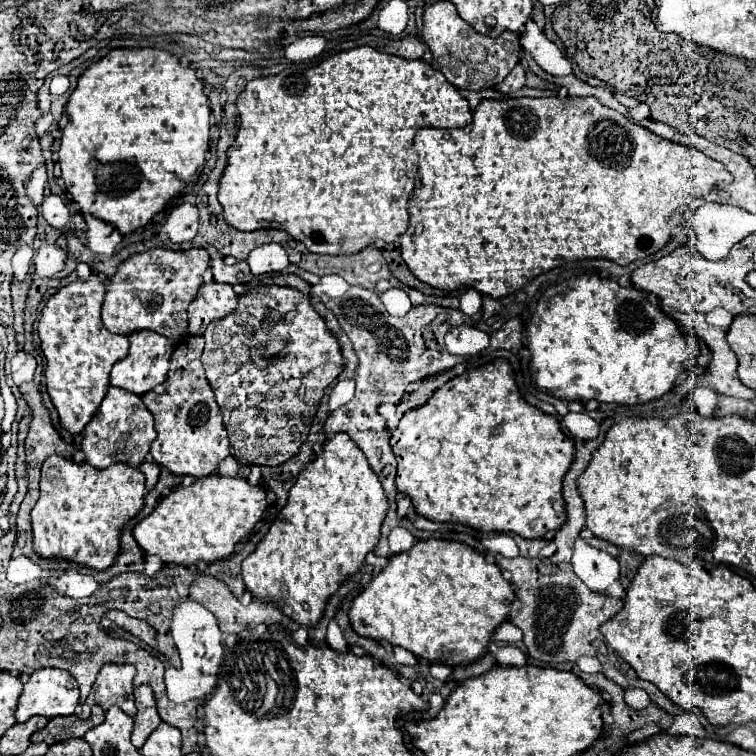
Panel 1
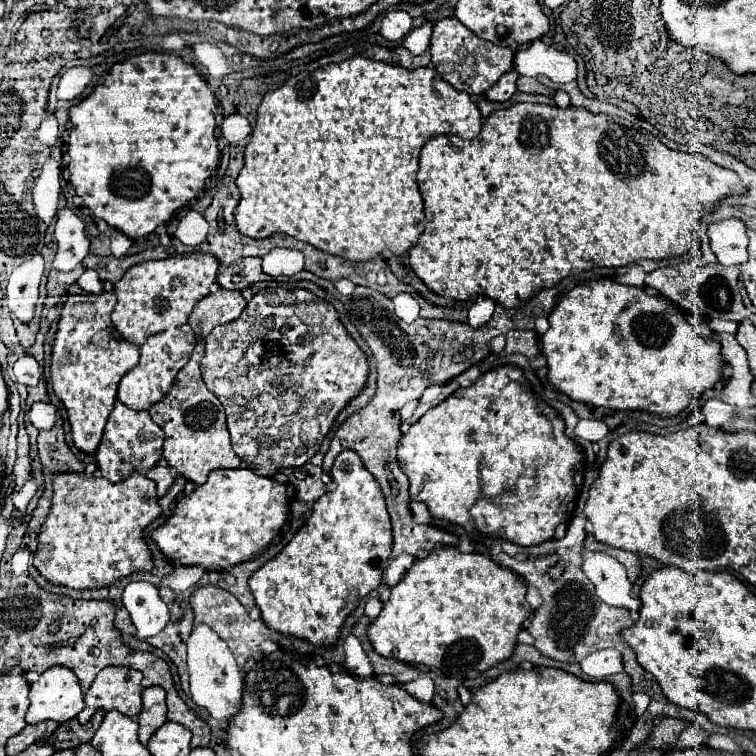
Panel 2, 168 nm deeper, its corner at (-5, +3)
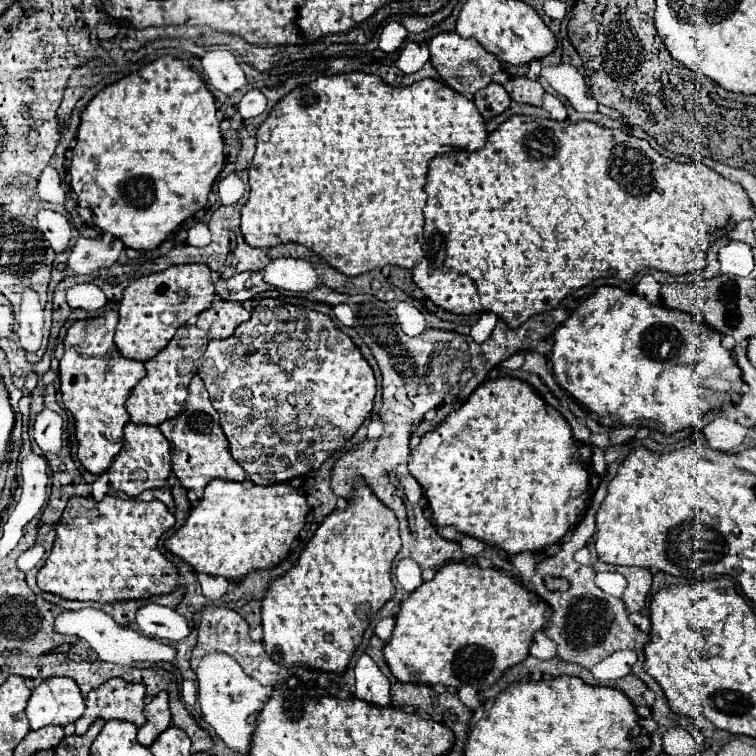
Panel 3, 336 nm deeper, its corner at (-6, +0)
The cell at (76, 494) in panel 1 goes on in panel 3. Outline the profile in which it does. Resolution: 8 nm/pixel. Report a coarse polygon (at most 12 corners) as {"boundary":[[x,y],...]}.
{"boundary":[[72,497],[38,587],[96,603],[182,585],[162,501]]}

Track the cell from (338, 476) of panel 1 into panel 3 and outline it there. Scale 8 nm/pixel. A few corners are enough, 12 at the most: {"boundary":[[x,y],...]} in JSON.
{"boundary":[[366,487],[262,601],[284,667],[344,673],[394,595],[396,515]]}

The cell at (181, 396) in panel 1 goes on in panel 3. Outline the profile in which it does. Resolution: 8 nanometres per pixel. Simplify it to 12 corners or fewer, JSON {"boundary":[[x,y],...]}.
{"boundary":[[198,375],[184,415],[162,423],[174,475],[198,499],[244,481]]}

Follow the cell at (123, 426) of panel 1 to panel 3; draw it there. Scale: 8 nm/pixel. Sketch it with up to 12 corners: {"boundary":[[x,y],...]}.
{"boundary":[[158,427],[124,429],[108,469],[128,497],[164,487],[170,445]]}

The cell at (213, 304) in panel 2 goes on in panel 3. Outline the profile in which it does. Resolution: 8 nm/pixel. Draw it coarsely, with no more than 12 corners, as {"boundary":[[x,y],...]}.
{"boundary":[[216,299],[196,325],[208,339],[226,339],[250,313]]}

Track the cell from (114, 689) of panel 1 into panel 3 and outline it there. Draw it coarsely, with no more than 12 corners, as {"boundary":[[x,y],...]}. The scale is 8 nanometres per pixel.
{"boundary":[[110,679],[88,693],[74,723],[84,735],[98,717],[146,723],[144,685]]}

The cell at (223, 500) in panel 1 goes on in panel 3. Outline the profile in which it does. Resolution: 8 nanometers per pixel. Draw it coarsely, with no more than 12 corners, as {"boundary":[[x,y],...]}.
{"boundary":[[214,479],[166,549],[240,581],[290,553],[308,513],[290,483]]}

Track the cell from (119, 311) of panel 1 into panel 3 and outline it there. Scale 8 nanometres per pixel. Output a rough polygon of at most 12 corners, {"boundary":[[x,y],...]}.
{"boundary":[[206,265],[134,279],[116,347],[150,361],[214,301]]}

